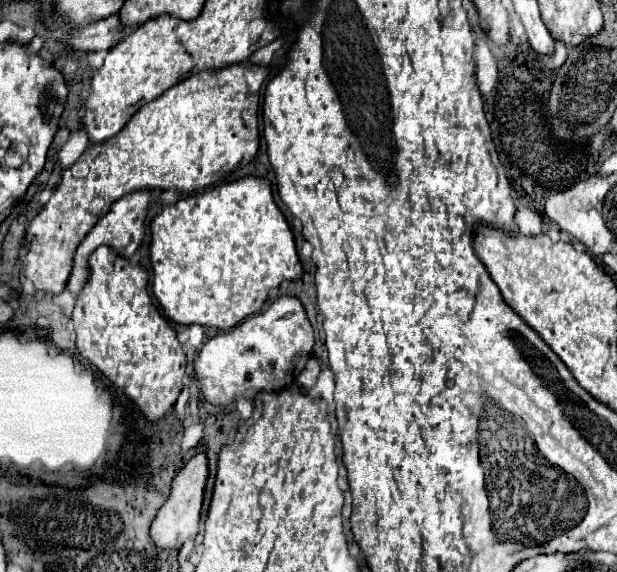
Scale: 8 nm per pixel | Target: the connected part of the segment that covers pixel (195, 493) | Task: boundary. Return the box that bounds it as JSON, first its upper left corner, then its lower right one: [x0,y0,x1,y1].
[150,451,208,551]

